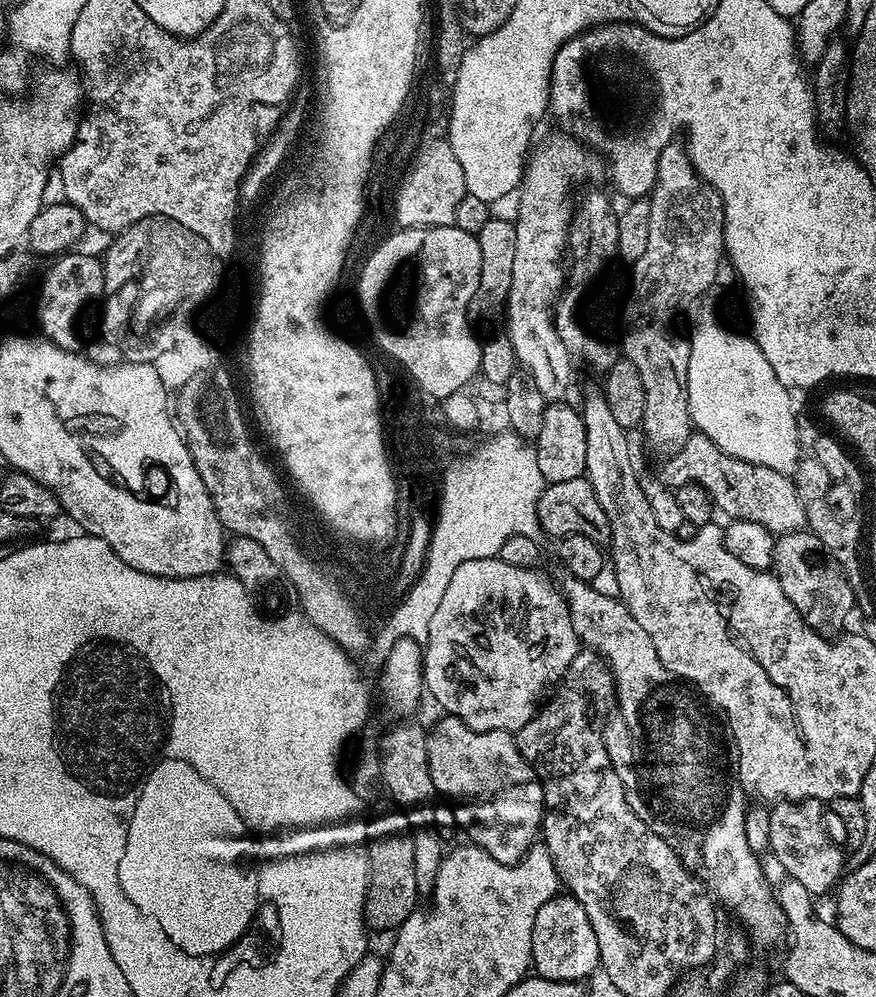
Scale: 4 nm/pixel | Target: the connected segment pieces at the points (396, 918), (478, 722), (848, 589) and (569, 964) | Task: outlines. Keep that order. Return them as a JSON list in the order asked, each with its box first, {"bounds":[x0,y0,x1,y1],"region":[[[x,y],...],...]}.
[{"bounds":[364,810,422,929],"region":[[[399,810],[380,812],[369,824],[366,824],[366,851],[368,853],[368,893],[364,903],[364,923],[369,929],[399,928],[410,914],[417,911],[416,895],[421,895],[422,890],[414,878],[414,838],[410,822]]]},{"bounds":[423,557,581,734],"region":[[[497,557],[478,558],[474,561],[462,562],[454,571],[453,577],[450,578],[446,594],[443,595],[442,602],[439,603],[438,610],[435,611],[434,618],[430,621],[428,639],[423,645],[423,687],[428,696],[429,694],[432,695],[445,708],[443,711],[447,715],[457,716],[474,731],[506,731],[515,734],[520,731],[522,726],[526,726],[526,722],[530,722],[532,716],[536,715],[541,707],[542,697],[563,676],[566,666],[570,666],[570,662],[574,662],[576,653],[580,651],[581,647],[581,642],[572,625],[568,601],[564,599],[563,591],[557,585],[555,588],[540,573],[540,570],[510,566],[510,562]]]},{"bounds":[771,530,856,638],"region":[[[801,530],[777,535],[771,571],[782,586],[782,594],[786,594],[794,610],[802,614],[806,626],[829,638],[839,637],[845,631],[844,623],[856,608],[856,595],[847,572],[832,559],[825,541],[815,532]]]},{"bounds":[532,894,600,981],"region":[[[558,894],[548,900],[538,910],[538,918],[534,918],[534,934],[532,935],[532,968],[535,975],[543,980],[574,980],[587,981],[592,971],[600,968],[598,954],[598,938],[594,938],[594,926],[590,926],[590,918],[586,918],[586,910],[574,899],[571,894]]]}]

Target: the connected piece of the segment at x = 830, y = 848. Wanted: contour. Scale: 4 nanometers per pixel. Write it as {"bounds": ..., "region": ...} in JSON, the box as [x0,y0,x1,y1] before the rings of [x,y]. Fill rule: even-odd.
{"bounds":[768,798,846,898],"region":[[[813,798],[799,802],[780,802],[773,808],[776,809],[768,816],[768,844],[777,862],[784,867],[783,875],[795,878],[801,886],[806,886],[808,895],[813,898],[819,898],[823,892],[831,893],[839,885],[845,871],[846,852],[837,841],[837,845],[832,841],[824,825],[825,801]]]}

